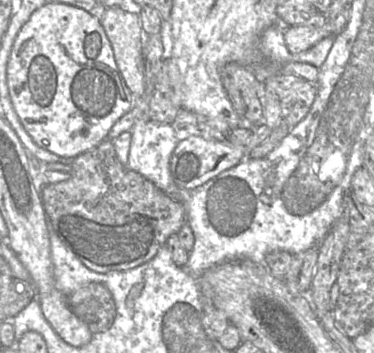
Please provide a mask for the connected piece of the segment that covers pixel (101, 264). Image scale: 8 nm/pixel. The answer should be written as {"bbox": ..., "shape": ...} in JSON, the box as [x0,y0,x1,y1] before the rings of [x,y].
{"bbox":[40,138,186,271],"shape":[[[106,138],[96,147],[74,157],[69,179],[46,184],[40,192],[49,225],[59,239],[91,271],[126,271],[150,261],[168,238],[186,223],[186,208],[138,172],[122,164],[112,140]]]}

